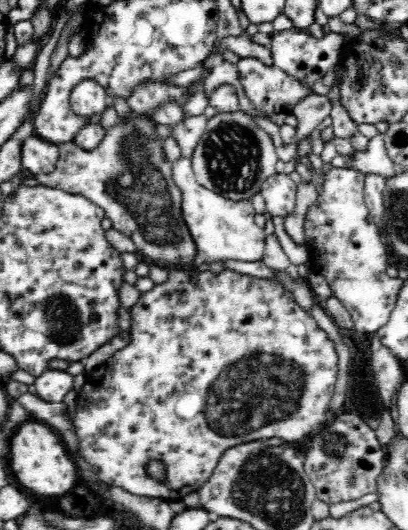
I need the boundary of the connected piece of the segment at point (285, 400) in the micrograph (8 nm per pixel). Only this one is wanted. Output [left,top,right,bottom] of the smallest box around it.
[74,268,339,502]

